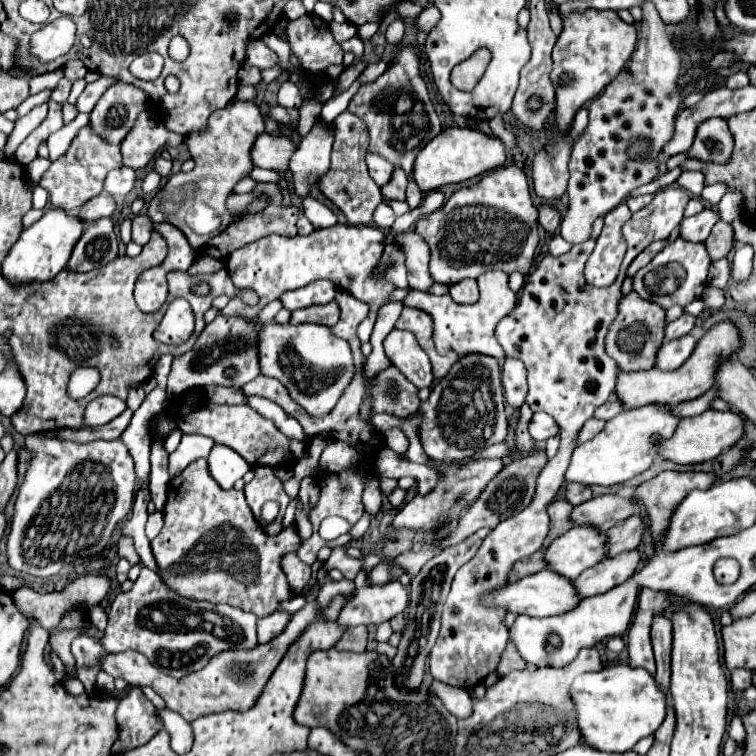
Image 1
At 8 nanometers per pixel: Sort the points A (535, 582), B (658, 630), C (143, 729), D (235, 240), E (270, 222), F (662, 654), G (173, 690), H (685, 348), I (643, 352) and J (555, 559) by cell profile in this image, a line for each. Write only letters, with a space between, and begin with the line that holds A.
A
B F
C
D E
G
H
I
J

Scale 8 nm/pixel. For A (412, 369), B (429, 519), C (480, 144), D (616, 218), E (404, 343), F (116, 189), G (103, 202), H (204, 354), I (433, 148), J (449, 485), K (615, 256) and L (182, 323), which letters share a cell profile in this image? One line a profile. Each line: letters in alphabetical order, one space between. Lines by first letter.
A E
B J
C I
D K
F
G
H
L

